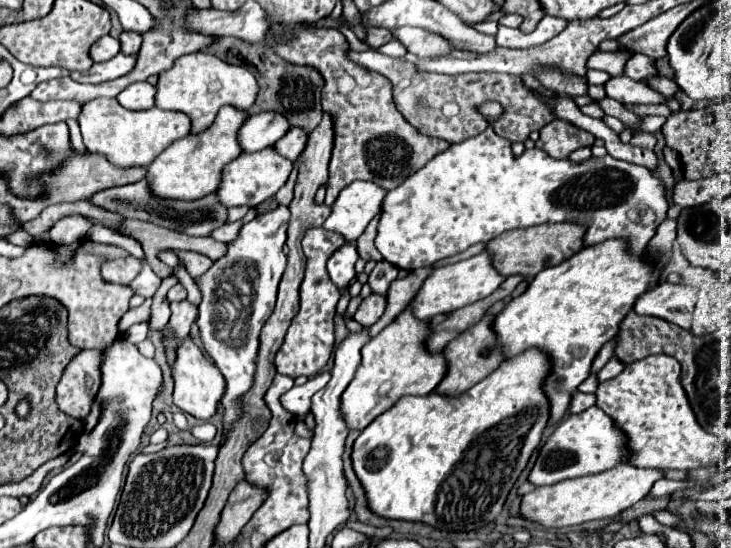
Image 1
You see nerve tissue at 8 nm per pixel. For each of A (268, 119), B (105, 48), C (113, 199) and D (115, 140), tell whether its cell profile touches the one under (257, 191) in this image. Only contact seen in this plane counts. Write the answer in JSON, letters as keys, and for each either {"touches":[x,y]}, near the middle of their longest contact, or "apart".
{"A":{"touches":[257,150]},"B":"apart","C":{"touches":[218,201]},"D":"apart"}

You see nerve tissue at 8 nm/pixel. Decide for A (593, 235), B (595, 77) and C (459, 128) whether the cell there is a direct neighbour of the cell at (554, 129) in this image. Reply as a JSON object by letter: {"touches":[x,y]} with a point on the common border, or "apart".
{"A":{"touches":[549,154]},"B":"apart","C":{"touches":[546,123]}}

